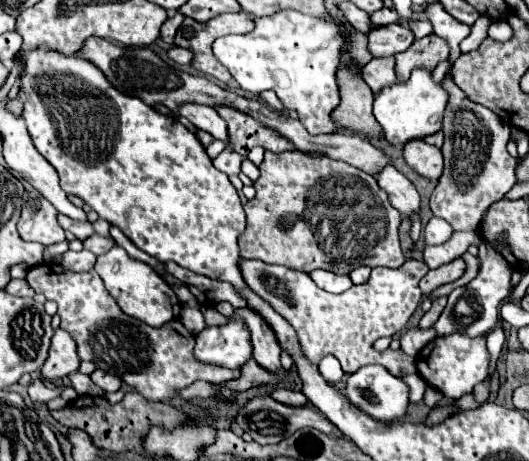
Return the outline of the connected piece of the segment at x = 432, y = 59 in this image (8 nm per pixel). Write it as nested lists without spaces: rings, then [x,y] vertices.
[[[426,35],[422,39],[416,39],[406,51],[398,53],[394,59],[398,81],[408,81],[412,69],[422,67],[434,71],[440,61],[448,59],[448,45],[436,35]]]

